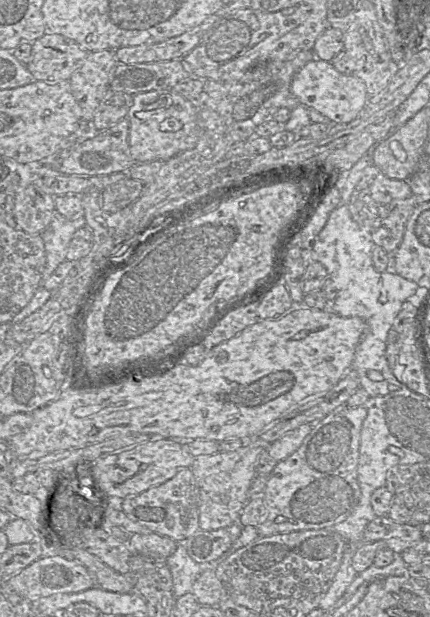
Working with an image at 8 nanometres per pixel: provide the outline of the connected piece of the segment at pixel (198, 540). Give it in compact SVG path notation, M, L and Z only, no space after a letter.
M235 523L225 528L212 531L199 529L192 536L180 542L188 555L198 563L215 563L230 550L239 538L242 528L240 523Z

